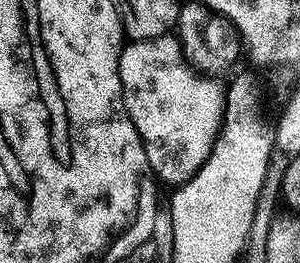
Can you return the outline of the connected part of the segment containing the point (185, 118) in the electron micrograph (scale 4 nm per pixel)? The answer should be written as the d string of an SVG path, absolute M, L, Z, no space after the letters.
M173 33L161 34L159 38L140 38L130 40L123 45L122 55L120 56L120 84L122 85L122 95L124 96L124 104L128 116L132 120L132 124L136 128L136 132L140 136L140 140L144 144L144 152L148 156L148 164L151 171L159 183L167 182L170 188L177 188L183 182L187 182L189 178L197 172L208 160L208 156L212 152L214 143L218 140L218 134L222 130L222 120L226 112L226 90L217 82L217 77L207 76L205 73L199 72L187 61L182 51L182 44L178 41Z

